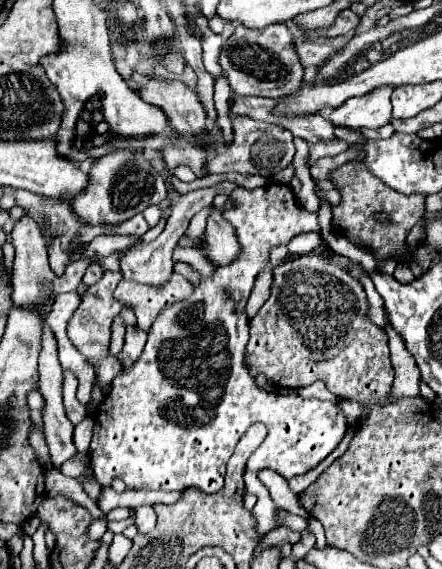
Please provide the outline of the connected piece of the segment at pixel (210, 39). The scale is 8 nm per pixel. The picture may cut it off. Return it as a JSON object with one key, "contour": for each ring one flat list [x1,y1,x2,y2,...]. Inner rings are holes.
{"contour":[[198,16,198,18,196,18,196,24,198,24,200,30,202,30,200,42,202,42,202,48,204,48,204,68,206,68,206,72,210,72,214,78,220,78,220,76,224,76,224,72,222,72,222,68,220,68,220,64,218,64,218,54,220,54,222,38,220,38,218,34,214,34,214,32,208,30,208,26,206,26,208,20,206,20,204,16]]}

